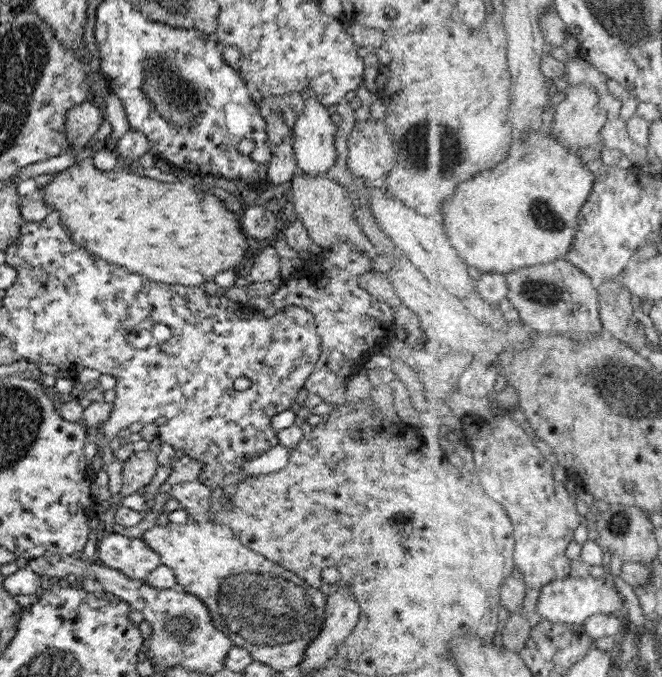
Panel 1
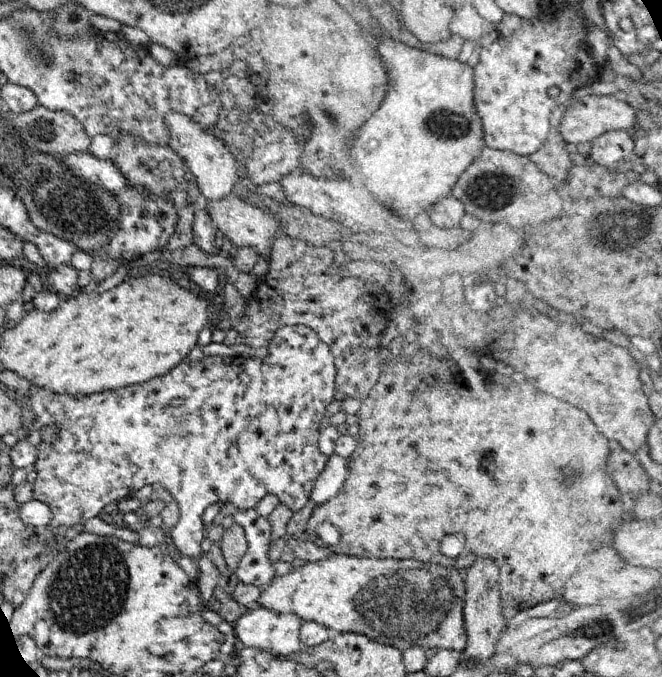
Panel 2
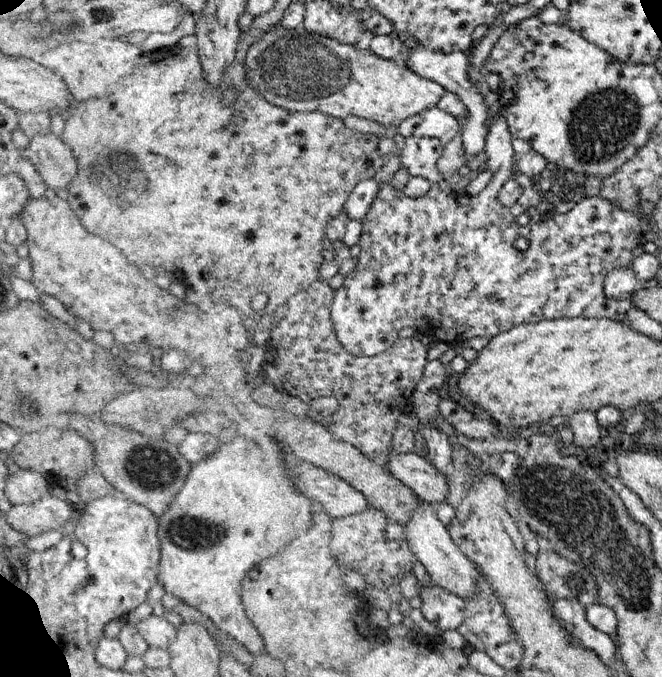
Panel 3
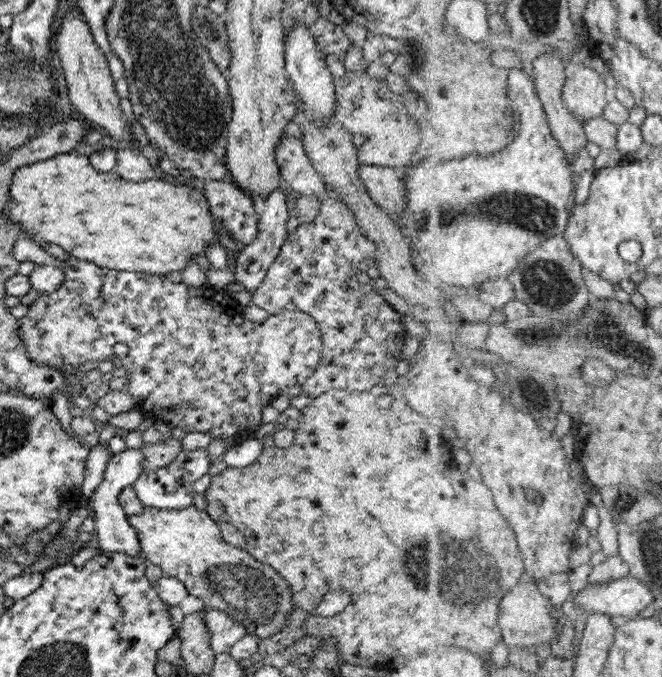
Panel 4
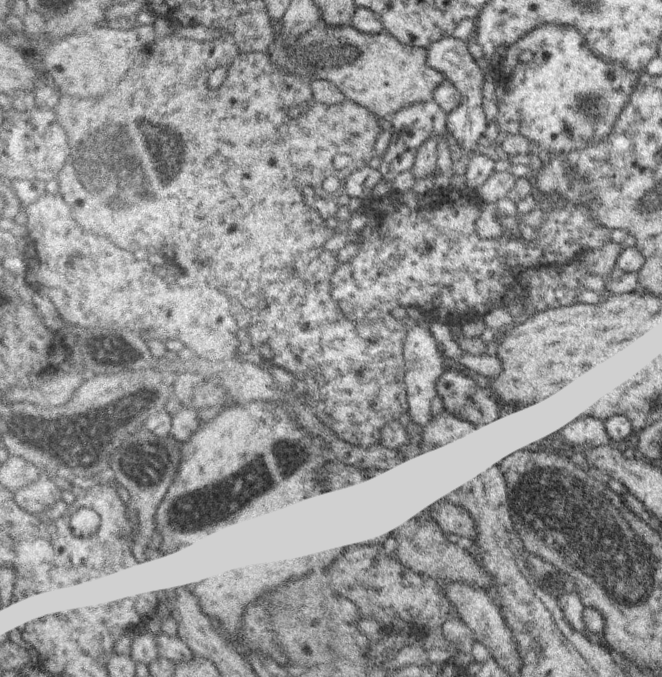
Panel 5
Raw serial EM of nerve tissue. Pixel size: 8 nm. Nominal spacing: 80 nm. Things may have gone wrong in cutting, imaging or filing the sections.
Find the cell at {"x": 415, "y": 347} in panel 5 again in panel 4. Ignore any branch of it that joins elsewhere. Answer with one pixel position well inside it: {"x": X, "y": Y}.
{"x": 251, "y": 265}

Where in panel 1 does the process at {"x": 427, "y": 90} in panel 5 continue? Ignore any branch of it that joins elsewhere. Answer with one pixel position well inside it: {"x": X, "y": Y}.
{"x": 273, "y": 614}

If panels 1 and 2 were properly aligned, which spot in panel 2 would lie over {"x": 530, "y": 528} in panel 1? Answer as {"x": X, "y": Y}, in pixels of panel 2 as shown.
{"x": 599, "y": 400}

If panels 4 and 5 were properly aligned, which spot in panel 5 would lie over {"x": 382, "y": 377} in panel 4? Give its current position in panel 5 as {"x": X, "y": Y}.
{"x": 258, "y": 299}

